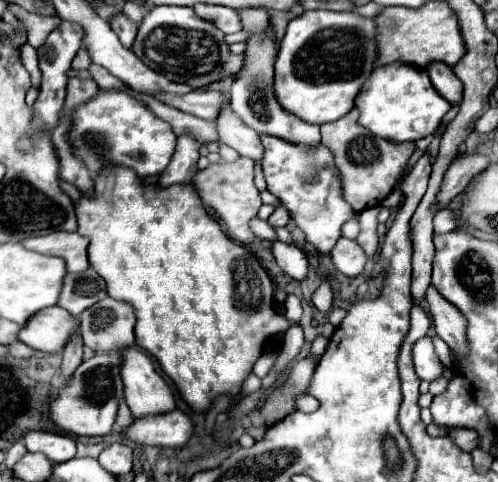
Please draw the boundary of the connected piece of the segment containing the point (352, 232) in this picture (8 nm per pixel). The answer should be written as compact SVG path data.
M355 217L342 226L342 236L355 239L360 232L359 218Z

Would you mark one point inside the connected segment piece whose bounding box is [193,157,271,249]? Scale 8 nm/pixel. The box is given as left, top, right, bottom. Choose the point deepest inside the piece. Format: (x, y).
(227, 189)

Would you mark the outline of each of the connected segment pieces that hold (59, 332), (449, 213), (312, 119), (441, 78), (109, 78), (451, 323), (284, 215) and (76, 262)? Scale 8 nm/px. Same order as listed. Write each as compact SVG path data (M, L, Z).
M47 307L33 315L17 333L17 339L35 351L55 353L61 351L65 341L77 327L77 319L61 307Z
M445 209L445 211L441 211L441 213L437 213L435 215L435 233L449 233L449 231L453 231L457 225L459 225L459 215L457 215L457 211L453 211L453 209Z
M305 11L303 15L295 17L287 25L287 33L281 41L277 59L275 59L275 79L273 79L273 91L291 115L297 115L299 119L305 119L305 123L323 125L329 121L335 121L337 117L343 117L353 109L353 101L365 83L365 79L375 69L375 57L377 45L375 45L375 25L373 19L359 17L355 13L335 13L335 11Z
M431 63L425 69L429 73L429 79L433 87L439 91L441 97L445 97L453 107L461 103L463 99L463 83L457 79L457 75L451 71L445 63Z
M91 63L87 71L101 89L123 89L125 87L117 77L113 77L109 71L105 71L105 67L97 67L95 63Z
M433 287L427 289L425 301L429 303L429 313L437 335L457 357L465 357L469 345L465 343L465 317L461 315L461 311L457 311L447 299L441 299L441 295Z
M277 207L275 213L269 217L269 225L271 227L285 227L289 223L289 211L285 207Z
M55 231L43 237L29 237L23 241L25 247L43 253L65 259L67 273L79 273L89 267L87 261L87 245L89 241L81 237L79 233L67 233L67 231Z

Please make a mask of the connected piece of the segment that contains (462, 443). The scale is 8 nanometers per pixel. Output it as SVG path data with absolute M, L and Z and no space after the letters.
M455 427L455 429L451 429L451 437L455 439L455 443L457 443L463 451L473 451L473 449L477 449L479 443L481 443L477 431L473 431L473 429Z

